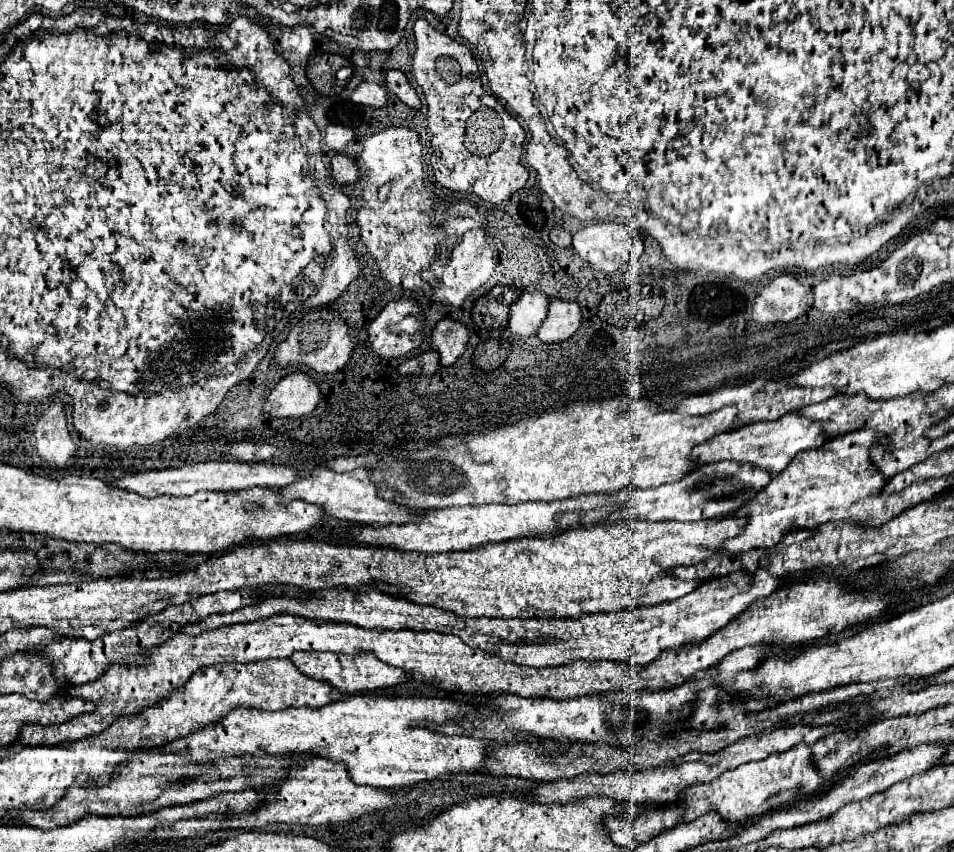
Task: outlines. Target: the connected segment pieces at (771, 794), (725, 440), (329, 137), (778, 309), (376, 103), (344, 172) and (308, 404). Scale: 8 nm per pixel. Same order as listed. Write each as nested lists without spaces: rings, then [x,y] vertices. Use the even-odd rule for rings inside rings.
[[[794,746],[786,752],[776,752],[770,754],[764,760],[758,762],[748,762],[744,766],[738,766],[736,770],[724,772],[722,776],[718,776],[712,782],[704,782],[704,784],[696,784],[692,786],[682,798],[680,802],[684,802],[684,812],[676,812],[678,816],[682,816],[680,820],[694,820],[700,814],[706,814],[710,808],[720,812],[722,818],[730,820],[730,822],[740,822],[748,816],[758,816],[764,814],[772,808],[778,808],[780,804],[790,802],[798,788],[802,786],[802,792],[812,792],[814,788],[818,788],[822,784],[822,778],[818,776],[818,772],[812,766],[812,752],[808,746]]]
[[[784,414],[782,418],[778,418],[774,422],[754,422],[748,426],[740,426],[736,430],[718,434],[710,442],[696,446],[696,450],[692,452],[692,460],[696,464],[728,460],[728,462],[738,462],[738,464],[750,464],[760,470],[768,470],[772,474],[778,474],[780,470],[784,470],[784,466],[788,466],[792,462],[792,458],[798,452],[818,448],[826,440],[828,438],[822,434],[820,422],[814,422],[814,420],[796,416],[796,414]]]
[[[330,124],[326,128],[326,136],[324,136],[324,142],[330,150],[342,150],[350,140],[352,140],[354,132],[346,126],[340,126],[340,124]]]
[[[794,276],[774,278],[754,300],[752,316],[758,324],[786,324],[812,306],[812,292]]]
[[[362,82],[358,88],[354,88],[352,100],[354,100],[356,104],[362,104],[362,106],[374,106],[374,108],[380,108],[380,106],[386,104],[388,94],[386,94],[386,88],[380,86],[380,84],[374,84],[374,82]]]
[[[334,156],[332,158],[332,180],[336,186],[352,184],[358,178],[358,168],[352,158],[348,156]]]
[[[302,372],[288,374],[270,392],[264,412],[272,418],[298,418],[310,414],[320,402],[320,390],[316,382]]]

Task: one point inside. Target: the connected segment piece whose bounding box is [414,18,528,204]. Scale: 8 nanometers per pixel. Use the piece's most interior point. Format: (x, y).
(466, 124)

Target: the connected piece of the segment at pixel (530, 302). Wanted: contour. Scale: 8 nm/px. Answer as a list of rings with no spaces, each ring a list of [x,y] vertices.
[[[522,294],[508,310],[508,330],[514,336],[528,338],[536,334],[540,322],[546,318],[546,308],[550,300],[534,300],[532,294]]]

